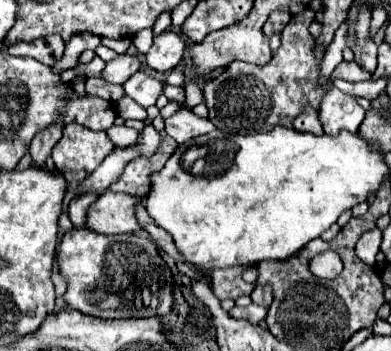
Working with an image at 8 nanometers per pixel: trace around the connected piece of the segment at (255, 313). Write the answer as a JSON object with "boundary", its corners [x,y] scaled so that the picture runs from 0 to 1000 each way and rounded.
{"boundary":[[[639,866],[634,877],[609,877],[609,872],[598,872],[598,877],[588,883],[588,900],[604,906],[604,912],[634,912],[639,923],[655,929],[665,912],[680,906],[680,877],[675,877],[675,872],[660,872],[660,866]]]}

